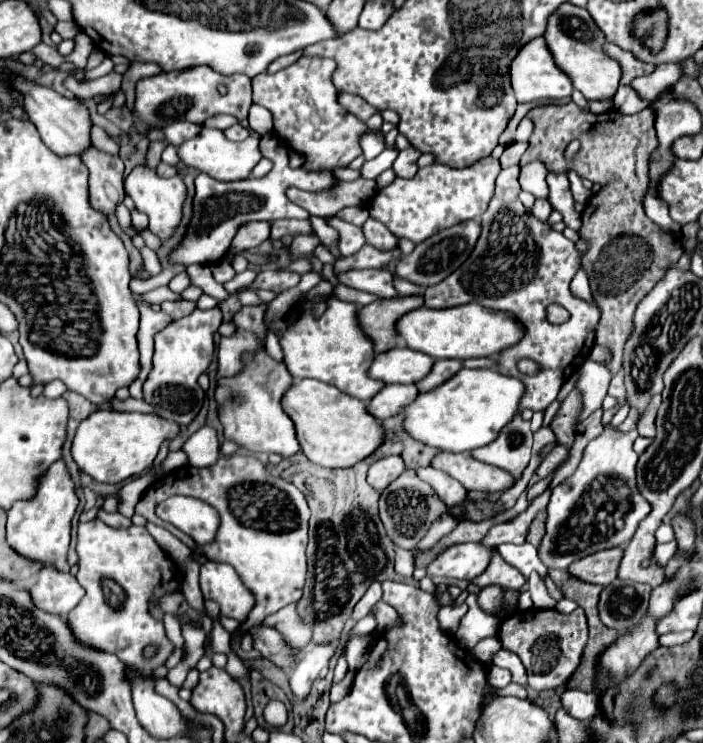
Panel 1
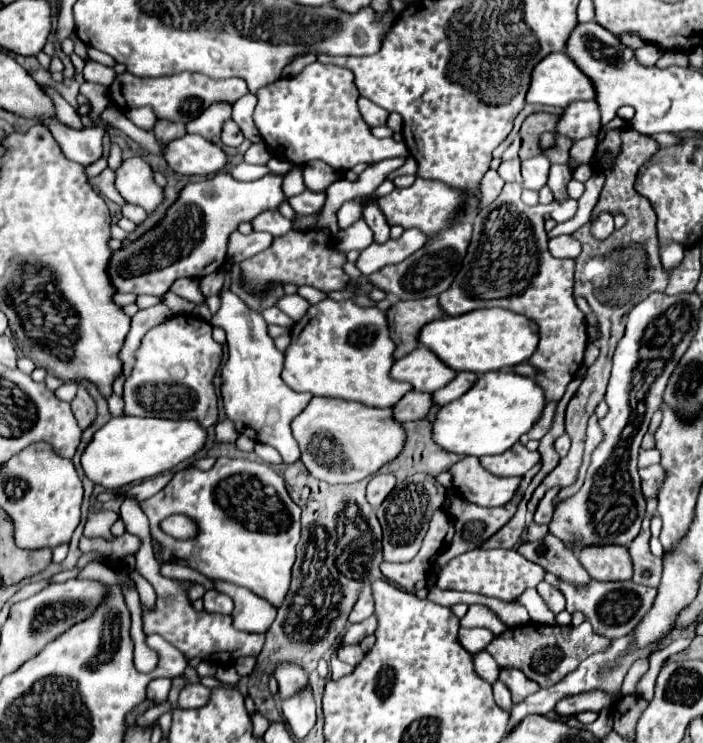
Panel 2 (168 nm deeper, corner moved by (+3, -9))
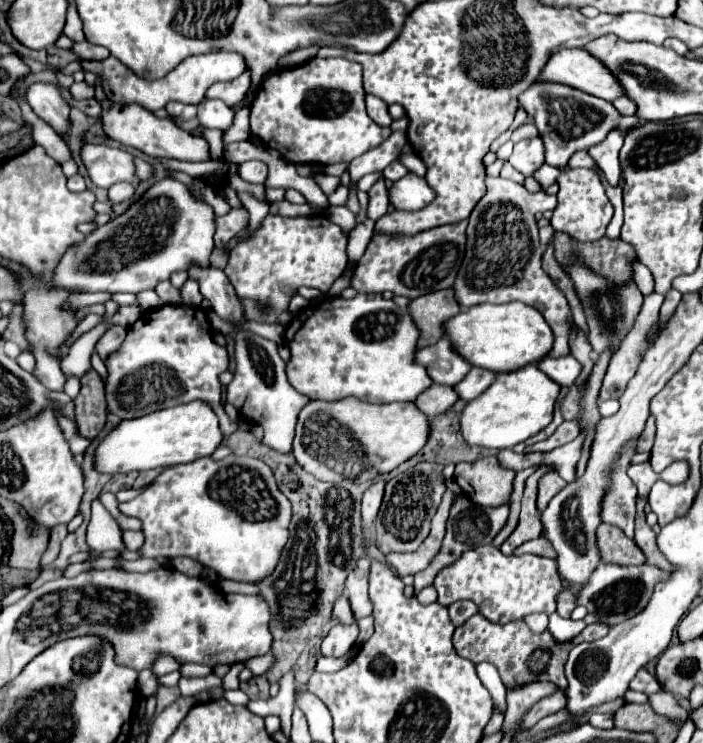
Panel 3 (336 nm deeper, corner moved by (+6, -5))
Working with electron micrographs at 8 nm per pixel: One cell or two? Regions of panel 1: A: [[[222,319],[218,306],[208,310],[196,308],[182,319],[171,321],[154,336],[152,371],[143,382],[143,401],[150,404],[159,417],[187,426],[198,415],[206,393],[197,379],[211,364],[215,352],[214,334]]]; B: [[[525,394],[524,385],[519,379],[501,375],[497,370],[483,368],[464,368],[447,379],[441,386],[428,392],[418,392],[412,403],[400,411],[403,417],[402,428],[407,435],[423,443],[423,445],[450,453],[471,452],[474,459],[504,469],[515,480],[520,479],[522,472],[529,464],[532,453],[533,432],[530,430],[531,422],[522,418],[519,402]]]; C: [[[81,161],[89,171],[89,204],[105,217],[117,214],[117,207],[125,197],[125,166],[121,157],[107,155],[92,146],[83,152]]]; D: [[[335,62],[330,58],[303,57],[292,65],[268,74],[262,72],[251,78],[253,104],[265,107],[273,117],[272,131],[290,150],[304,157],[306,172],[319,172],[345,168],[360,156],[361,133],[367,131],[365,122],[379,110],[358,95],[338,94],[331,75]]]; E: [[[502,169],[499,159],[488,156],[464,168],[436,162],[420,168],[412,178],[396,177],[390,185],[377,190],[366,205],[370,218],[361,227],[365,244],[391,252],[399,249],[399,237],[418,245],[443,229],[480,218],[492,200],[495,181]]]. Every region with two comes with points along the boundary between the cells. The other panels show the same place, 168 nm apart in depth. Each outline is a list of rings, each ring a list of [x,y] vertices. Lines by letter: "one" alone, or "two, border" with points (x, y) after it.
A: one
B: two, border (519, 410), (492, 441), (470, 451)
C: one
D: two, border (338, 94), (336, 97), (337, 101), (347, 111), (364, 122)
E: two, border (370, 218), (377, 219), (397, 238)

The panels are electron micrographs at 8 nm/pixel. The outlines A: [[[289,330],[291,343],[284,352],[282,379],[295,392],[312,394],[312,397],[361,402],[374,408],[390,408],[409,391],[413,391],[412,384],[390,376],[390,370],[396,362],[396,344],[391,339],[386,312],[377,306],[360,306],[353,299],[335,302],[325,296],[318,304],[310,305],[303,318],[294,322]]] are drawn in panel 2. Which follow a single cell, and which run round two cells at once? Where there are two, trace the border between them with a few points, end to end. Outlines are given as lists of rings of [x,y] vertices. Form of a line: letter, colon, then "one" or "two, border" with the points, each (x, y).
A: one

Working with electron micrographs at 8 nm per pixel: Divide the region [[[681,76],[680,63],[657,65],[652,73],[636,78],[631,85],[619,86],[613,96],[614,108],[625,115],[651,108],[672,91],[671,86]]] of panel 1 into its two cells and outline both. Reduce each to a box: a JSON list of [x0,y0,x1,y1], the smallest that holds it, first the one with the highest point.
[[631,63,682,99],[613,85,671,115]]

